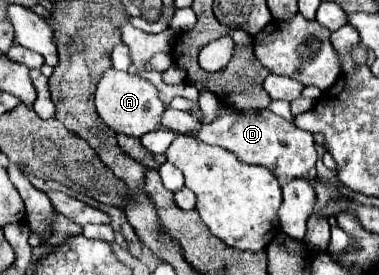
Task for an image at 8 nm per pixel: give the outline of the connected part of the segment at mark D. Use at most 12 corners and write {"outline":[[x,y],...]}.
{"outline":[[269,109],[237,111],[193,137],[273,169],[281,183],[317,161],[313,133]]}

